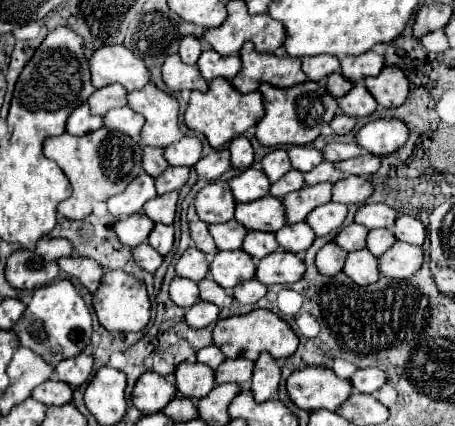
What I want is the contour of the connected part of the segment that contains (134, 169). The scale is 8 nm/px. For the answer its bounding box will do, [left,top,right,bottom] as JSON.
[44,127,142,219]

